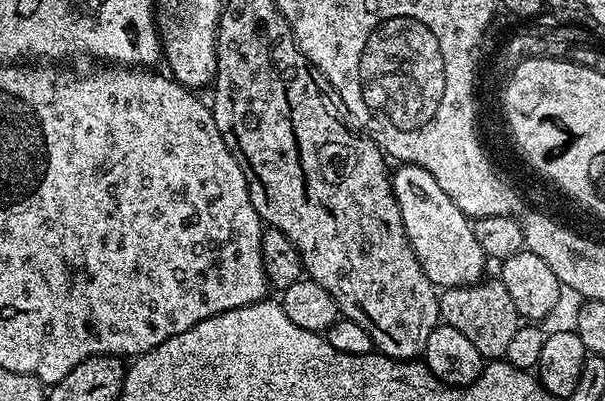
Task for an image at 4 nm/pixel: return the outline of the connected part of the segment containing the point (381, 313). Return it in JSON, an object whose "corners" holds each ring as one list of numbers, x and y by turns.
{"corners":[[276,47,276,55,282,55,282,59,286,59,284,63,290,65,288,91,290,101,294,103,296,135,302,151,310,195,308,207,304,209,304,213,300,213,302,221,282,223,282,227,276,229,282,231,282,235,286,235,290,243,294,243,304,264,304,273,311,281,330,291,341,314,358,323,358,327,363,327,379,352,397,359,419,358,426,347,426,339,430,339,430,331,441,324,440,298,437,286,432,284,426,271,422,271,408,242,406,227,402,223,402,211,398,211,398,203,392,190,386,154,371,135,347,116,338,125,334,121,334,115,326,111,326,107,322,107,322,99,326,97,322,97,312,83,312,77,324,77,322,71,316,69,314,75,313,67,302,67,302,55,298,55,294,47]]}

